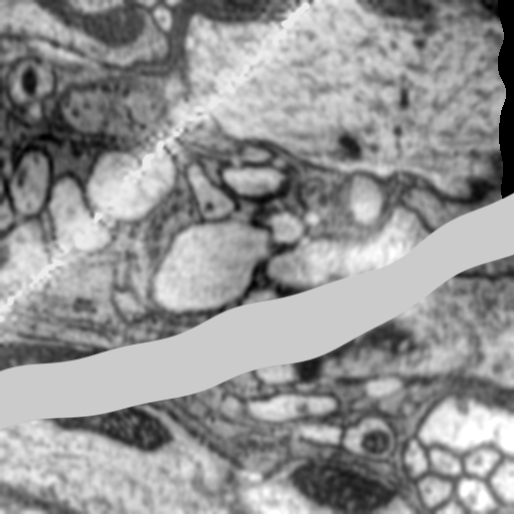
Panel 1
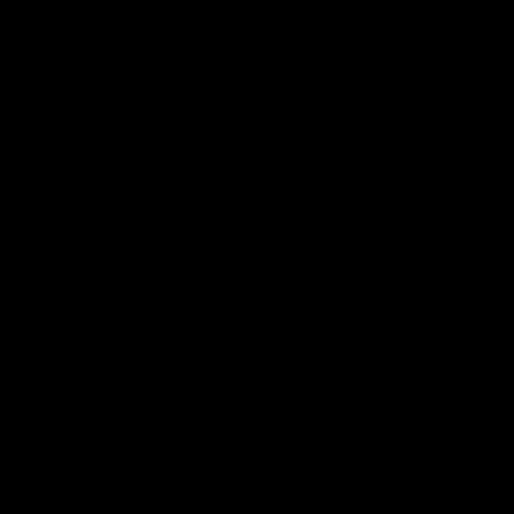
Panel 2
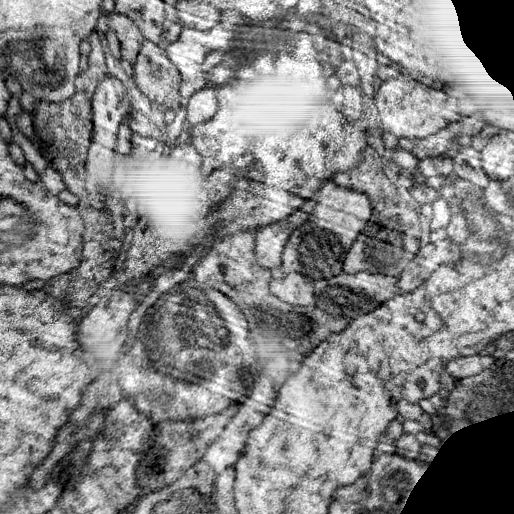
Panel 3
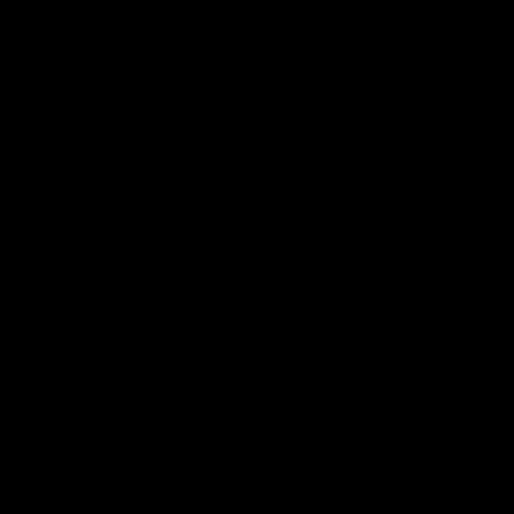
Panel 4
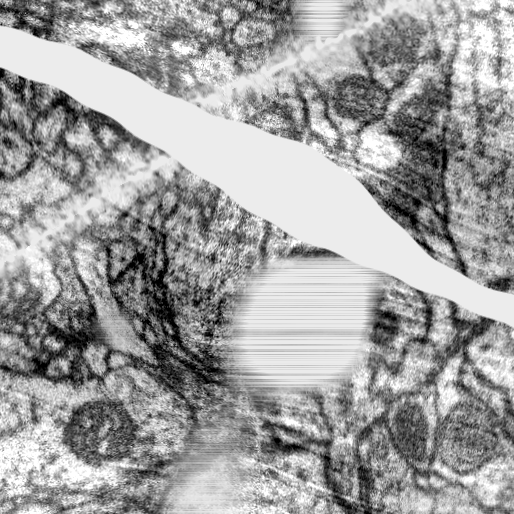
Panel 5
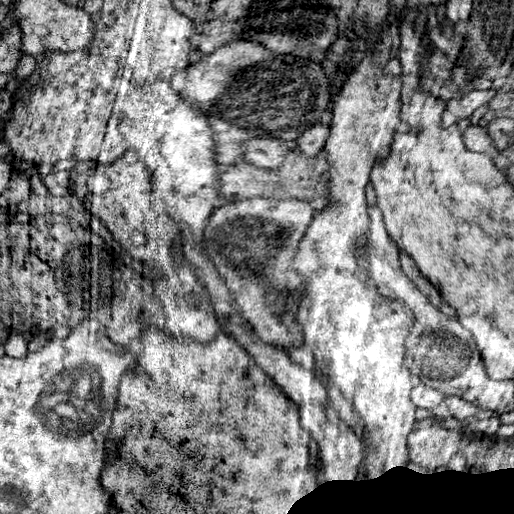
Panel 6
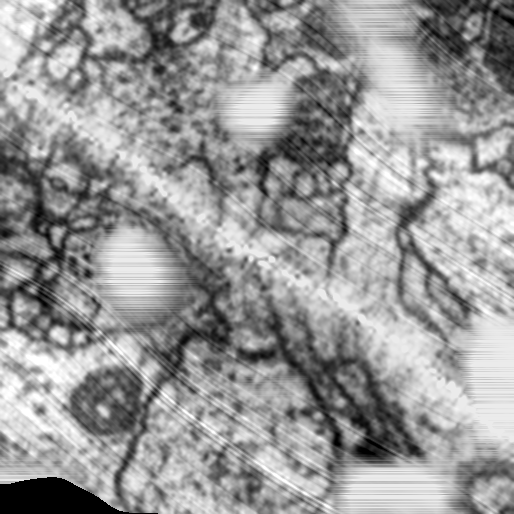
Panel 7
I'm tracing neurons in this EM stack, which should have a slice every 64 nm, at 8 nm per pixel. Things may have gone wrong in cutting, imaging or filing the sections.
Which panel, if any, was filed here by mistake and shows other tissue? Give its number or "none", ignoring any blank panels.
1

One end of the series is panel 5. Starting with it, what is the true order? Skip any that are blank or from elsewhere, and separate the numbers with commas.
5, 3, 6, 7

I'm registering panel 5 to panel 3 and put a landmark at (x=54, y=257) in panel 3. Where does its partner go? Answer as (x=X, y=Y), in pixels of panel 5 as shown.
(x=167, y=413)

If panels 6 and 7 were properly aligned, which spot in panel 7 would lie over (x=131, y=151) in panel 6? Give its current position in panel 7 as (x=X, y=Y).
(x=197, y=158)

